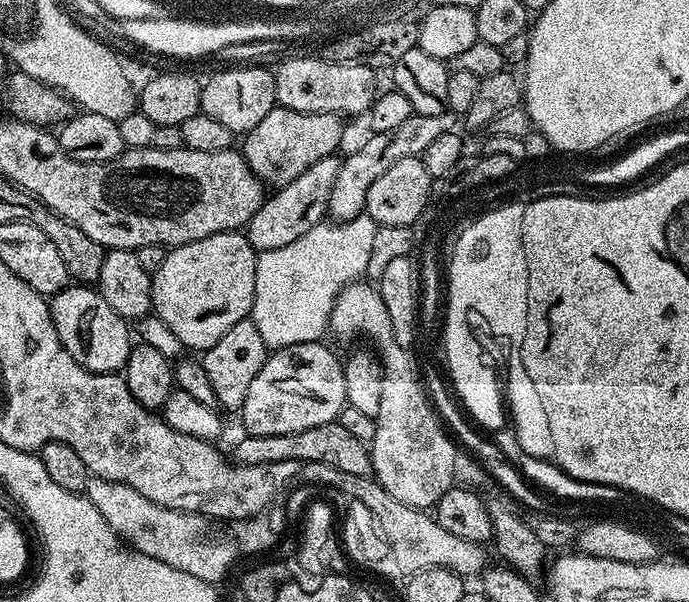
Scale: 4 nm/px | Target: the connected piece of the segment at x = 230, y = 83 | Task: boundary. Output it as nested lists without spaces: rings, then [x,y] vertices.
[[[228,66],[223,69],[225,72],[216,72],[208,81],[205,79],[200,90],[200,111],[214,118],[214,122],[222,122],[222,126],[233,134],[247,134],[251,128],[258,126],[258,122],[262,122],[262,118],[266,118],[266,114],[270,114],[272,108],[277,107],[275,75],[264,68],[267,67]]]

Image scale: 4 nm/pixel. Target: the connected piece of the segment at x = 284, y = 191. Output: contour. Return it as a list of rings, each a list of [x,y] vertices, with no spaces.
[[[330,155],[311,164],[305,172],[298,174],[298,178],[294,178],[294,182],[275,189],[265,199],[264,205],[248,219],[246,235],[257,253],[278,250],[278,246],[290,246],[294,238],[302,238],[306,230],[325,219],[330,190],[334,186],[334,178],[338,178],[341,165],[341,161],[336,159],[335,155]]]

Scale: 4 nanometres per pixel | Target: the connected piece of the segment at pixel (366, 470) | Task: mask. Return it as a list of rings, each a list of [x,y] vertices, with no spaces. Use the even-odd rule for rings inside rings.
[[[338,422],[314,426],[294,434],[245,435],[243,439],[236,444],[234,460],[237,464],[273,464],[295,460],[301,465],[324,463],[338,470],[346,470],[346,474],[373,475],[369,445],[358,442],[358,438],[353,438]]]

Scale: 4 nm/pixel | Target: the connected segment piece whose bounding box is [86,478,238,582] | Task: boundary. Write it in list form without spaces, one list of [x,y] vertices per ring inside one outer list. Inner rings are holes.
[[[89,479],[86,495],[94,510],[106,518],[110,530],[114,530],[129,548],[158,562],[166,562],[166,566],[174,566],[174,570],[217,582],[227,574],[228,567],[238,560],[234,542],[224,534],[211,536],[208,533],[209,521],[203,516],[158,506],[122,482]]]

